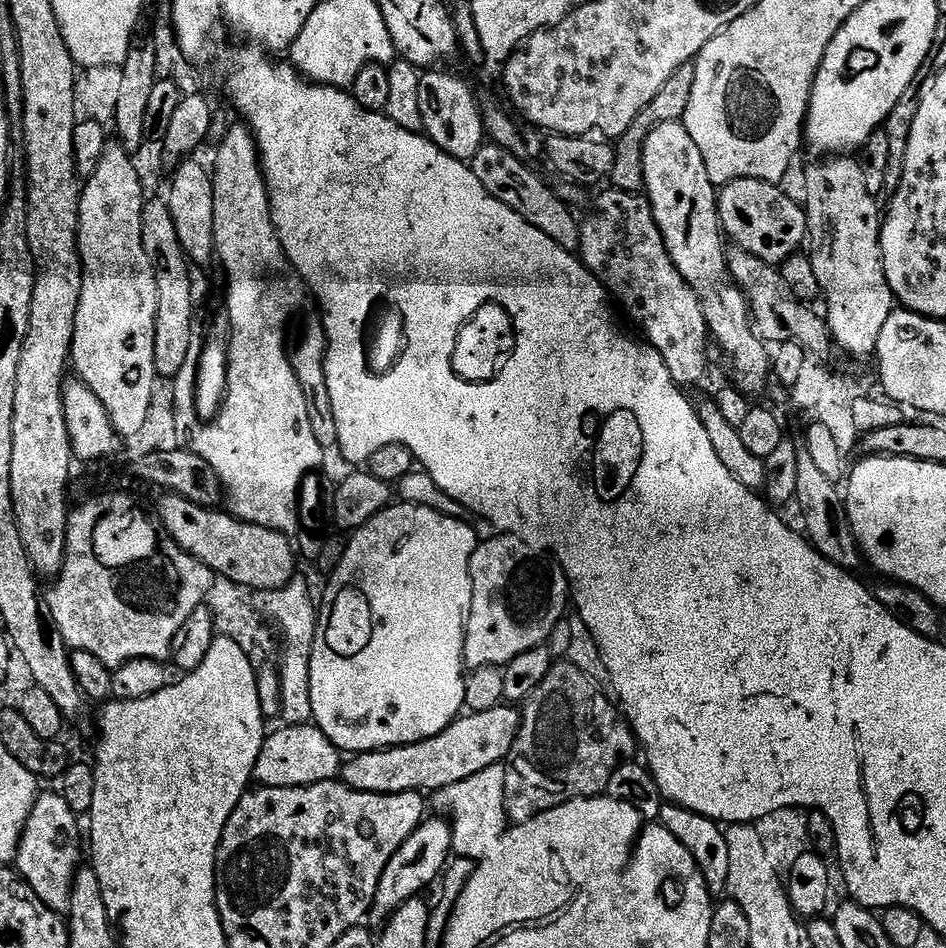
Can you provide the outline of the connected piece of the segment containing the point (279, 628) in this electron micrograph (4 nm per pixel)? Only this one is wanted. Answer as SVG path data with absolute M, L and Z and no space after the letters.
M294 578L286 586L275 588L269 592L261 592L258 596L258 611L265 621L271 625L275 635L278 637L278 656L280 652L280 712L284 715L283 723L285 725L306 724L312 720L313 709L310 706L310 654L314 650L318 604L315 599L312 601L312 592L308 589L307 582L300 579Z

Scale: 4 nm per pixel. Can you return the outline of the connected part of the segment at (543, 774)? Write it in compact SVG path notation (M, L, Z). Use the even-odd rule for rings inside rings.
M556 662L553 663L550 674L546 674L546 678L542 678L542 683L538 685L538 690L534 690L534 694L530 694L530 698L523 701L520 713L520 729L517 732L513 748L506 759L506 814L513 825L525 824L530 818L534 818L551 808L557 808L559 804L565 804L568 800L601 795L607 789L614 770L618 770L618 766L625 763L629 758L635 757L632 756L635 752L637 755L638 741L632 731L631 724L624 719L621 709L611 699L608 701L600 692L603 692L601 685L591 680L578 665Z

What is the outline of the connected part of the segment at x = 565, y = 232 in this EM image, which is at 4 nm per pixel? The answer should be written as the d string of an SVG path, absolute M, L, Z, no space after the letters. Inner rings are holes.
M491 142L485 143L484 147L478 150L478 154L474 154L474 158L470 162L472 173L476 175L478 182L482 182L482 186L486 186L486 190L490 194L494 194L494 198L498 198L498 202L510 206L510 210L514 210L514 214L526 218L526 222L530 222L530 226L542 230L542 234L546 234L551 240L558 242L558 246L575 253L580 246L580 224L572 217L573 209L564 201L559 200L555 191L551 187L547 188L527 168L528 166L525 161L519 160L505 148L499 148L497 144Z

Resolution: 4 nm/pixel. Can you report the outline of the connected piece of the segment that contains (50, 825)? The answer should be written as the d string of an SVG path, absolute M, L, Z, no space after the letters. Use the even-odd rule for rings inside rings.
M41 791L30 810L30 818L26 818L26 826L20 839L20 848L16 851L14 861L16 871L28 883L30 890L34 890L34 894L38 894L38 898L42 898L42 902L46 902L46 906L50 906L50 910L61 914L68 911L76 871L82 866L82 860L80 860L80 824L76 820L79 820L77 812L70 810L70 806L66 806L66 798L62 798L59 791Z

